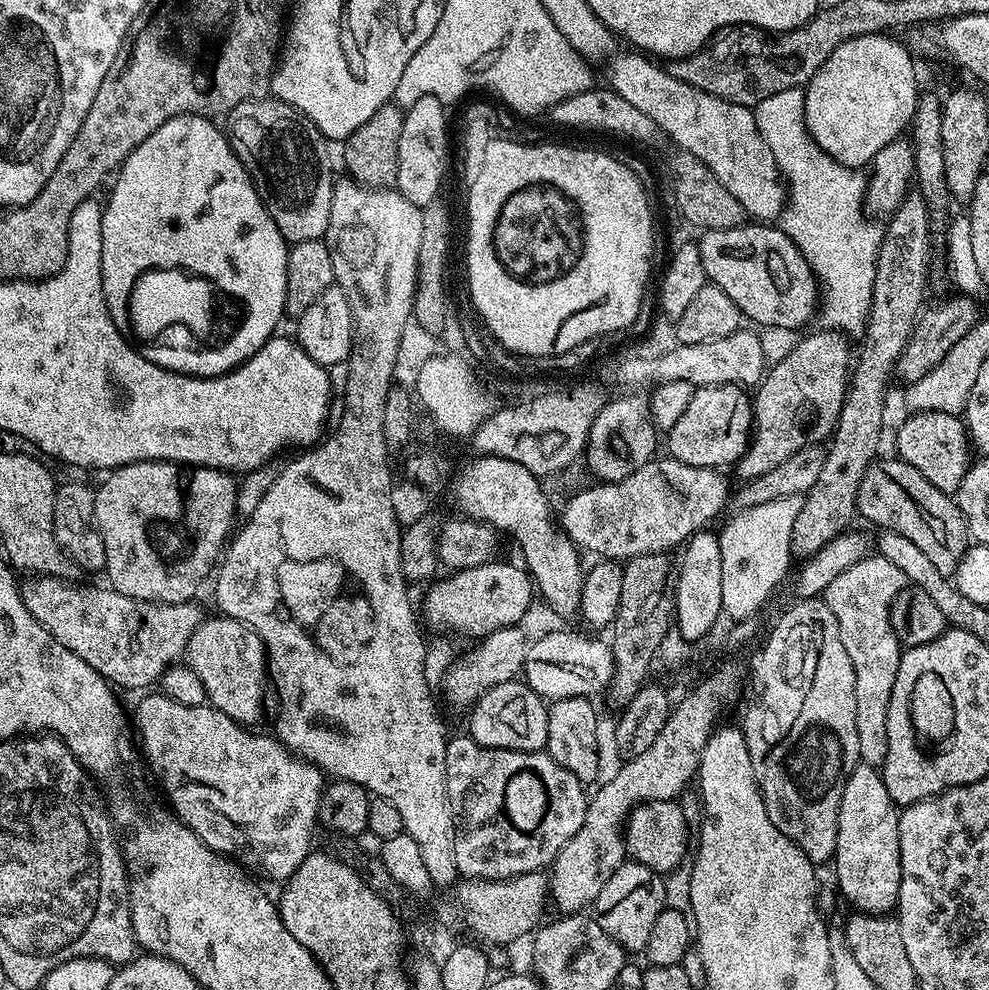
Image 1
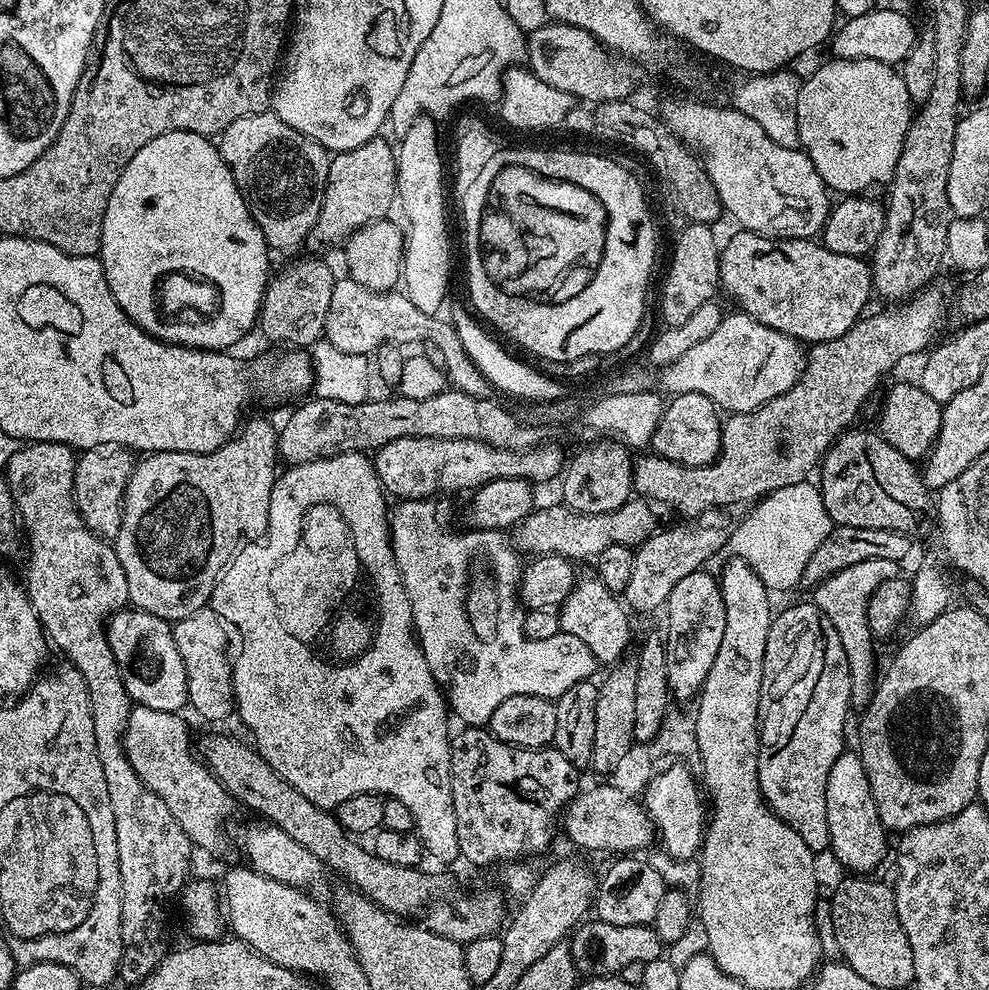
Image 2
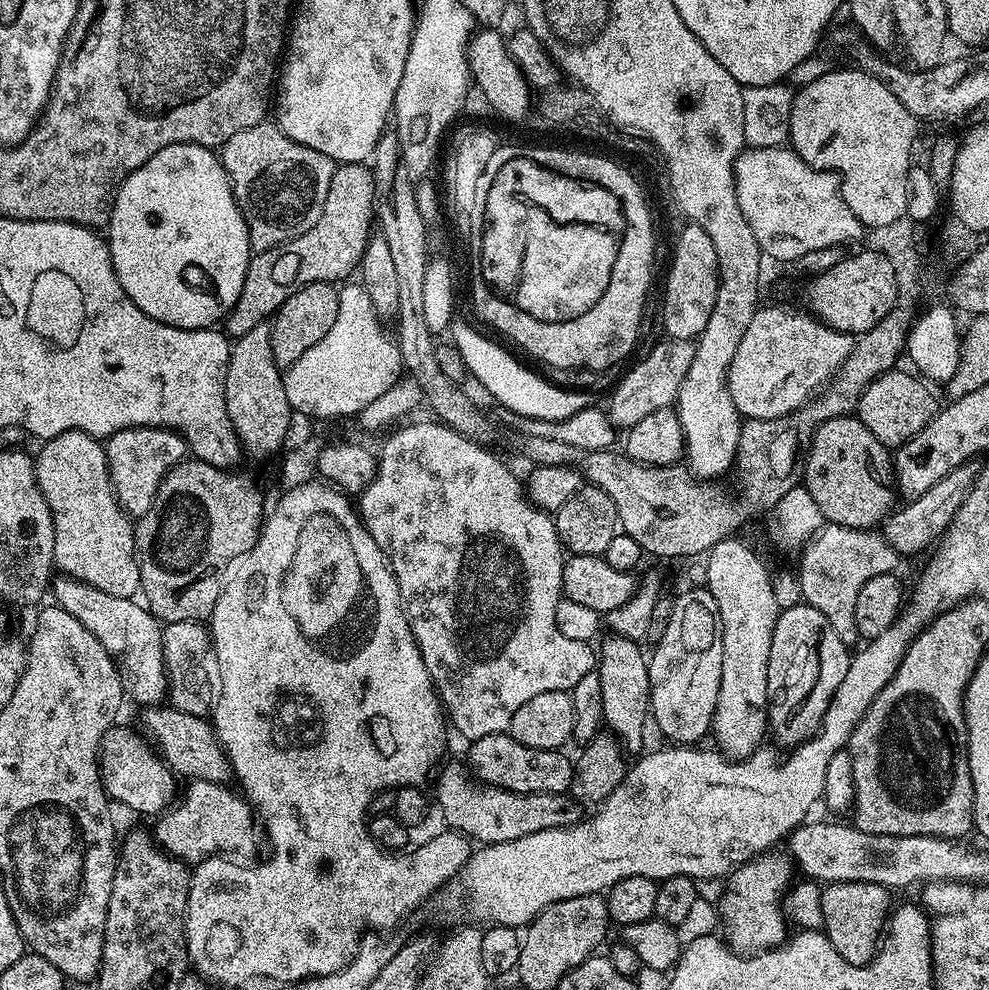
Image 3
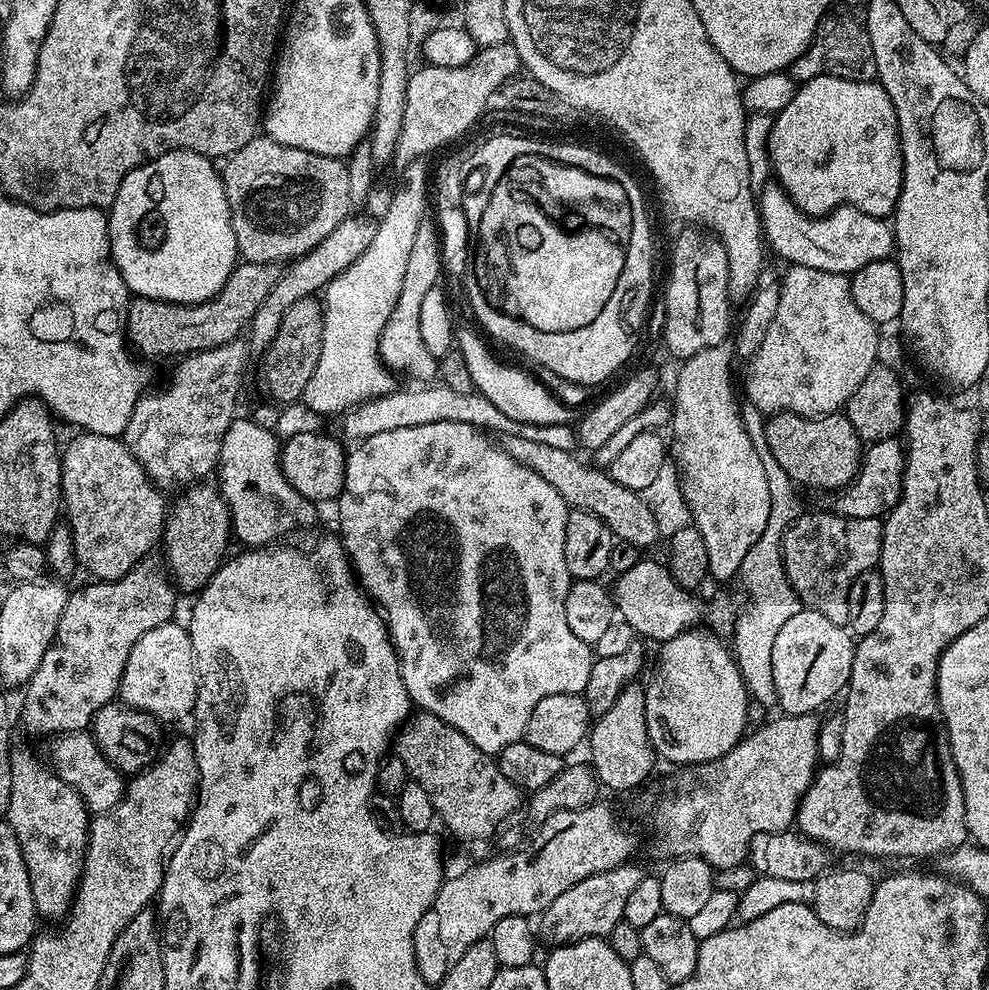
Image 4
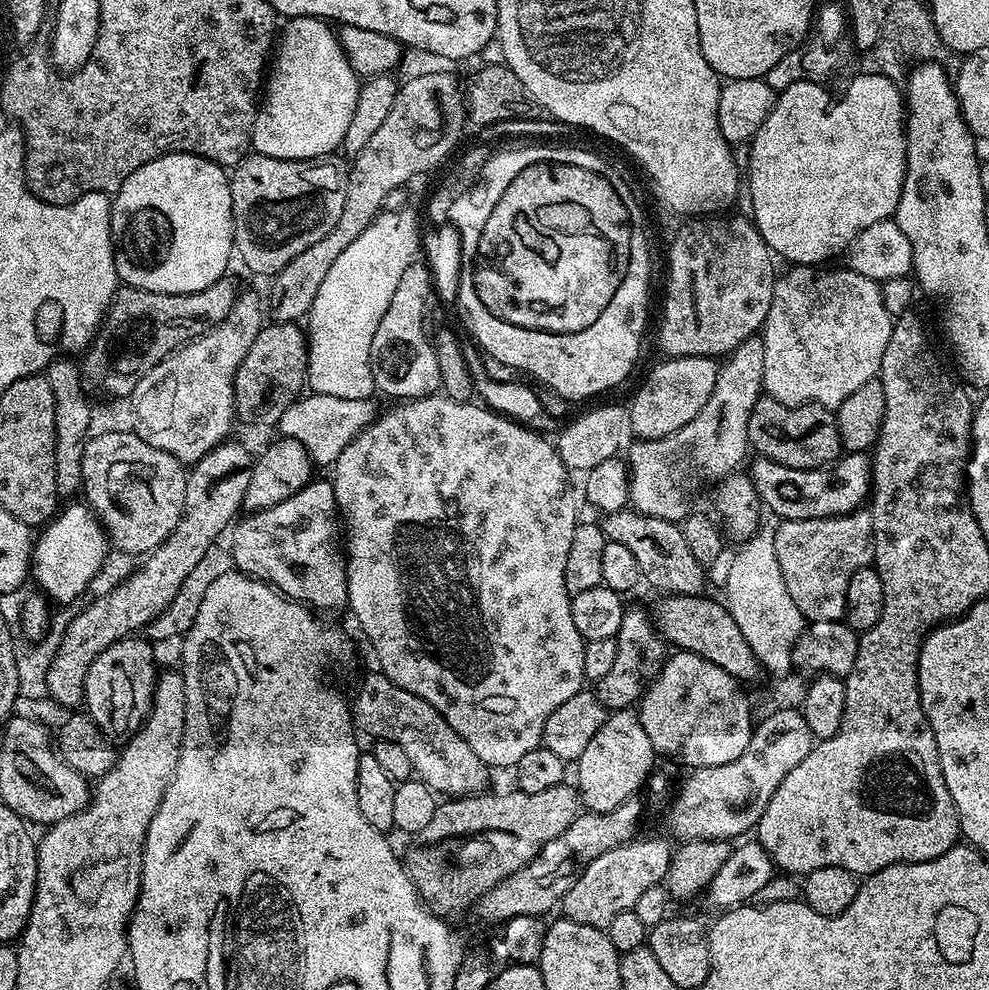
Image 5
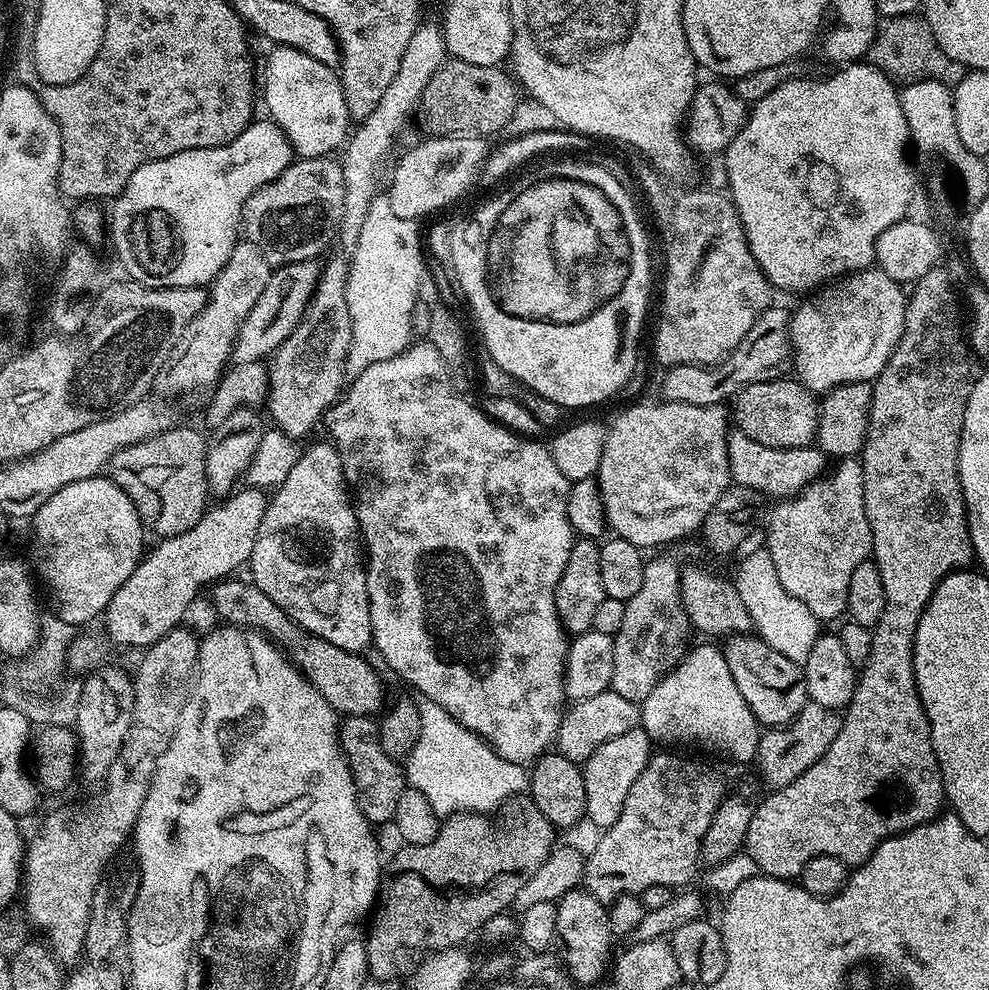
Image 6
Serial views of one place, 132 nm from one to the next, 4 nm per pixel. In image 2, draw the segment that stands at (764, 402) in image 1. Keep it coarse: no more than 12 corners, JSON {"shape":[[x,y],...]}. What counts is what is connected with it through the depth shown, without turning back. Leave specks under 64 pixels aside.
{"shape":[[924,288],[811,345],[798,382],[720,429],[712,464],[639,457],[684,518],[807,481],[899,360],[933,343]]}

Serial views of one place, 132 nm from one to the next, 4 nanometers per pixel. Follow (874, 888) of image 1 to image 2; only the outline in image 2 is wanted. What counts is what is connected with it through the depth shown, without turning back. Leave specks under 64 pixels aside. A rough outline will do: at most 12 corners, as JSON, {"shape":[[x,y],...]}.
{"shape":[[857,751],[826,782],[831,855],[873,873],[888,831]]}

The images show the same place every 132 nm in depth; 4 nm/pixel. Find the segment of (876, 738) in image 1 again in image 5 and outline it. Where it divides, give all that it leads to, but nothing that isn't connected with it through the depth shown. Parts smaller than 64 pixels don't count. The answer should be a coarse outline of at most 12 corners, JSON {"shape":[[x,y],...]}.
{"shape":[[872,513],[780,520],[774,549],[805,621],[844,620]]}

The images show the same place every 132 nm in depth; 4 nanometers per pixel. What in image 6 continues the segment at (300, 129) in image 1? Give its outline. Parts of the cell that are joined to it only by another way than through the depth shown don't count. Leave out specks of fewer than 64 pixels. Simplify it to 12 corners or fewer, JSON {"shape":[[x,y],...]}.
{"shape":[[296,158],[254,190],[242,236],[273,266],[314,260],[340,226],[344,175]]}

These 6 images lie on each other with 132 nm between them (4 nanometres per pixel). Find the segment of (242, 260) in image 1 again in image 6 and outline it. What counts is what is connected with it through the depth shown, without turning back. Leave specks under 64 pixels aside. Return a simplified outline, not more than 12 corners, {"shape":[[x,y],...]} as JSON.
{"shape":[[271,119],[130,174],[125,273],[211,285],[254,190],[294,159]]}

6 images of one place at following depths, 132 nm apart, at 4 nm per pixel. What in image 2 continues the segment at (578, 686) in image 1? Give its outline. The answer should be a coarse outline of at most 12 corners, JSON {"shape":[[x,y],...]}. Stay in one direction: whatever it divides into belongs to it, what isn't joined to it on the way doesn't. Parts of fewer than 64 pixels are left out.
{"shape":[[435,499],[391,509],[392,553],[451,715],[559,698],[598,665],[529,640],[521,553],[448,532]]}

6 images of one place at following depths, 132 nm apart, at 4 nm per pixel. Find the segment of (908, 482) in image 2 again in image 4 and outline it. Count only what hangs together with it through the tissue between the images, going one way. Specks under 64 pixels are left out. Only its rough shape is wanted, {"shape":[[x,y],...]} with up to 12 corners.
{"shape":[[847,415],[767,417],[774,457],[801,489],[836,494],[860,472]]}

